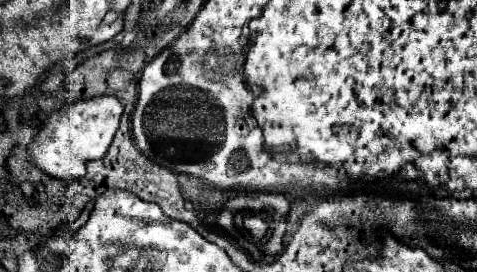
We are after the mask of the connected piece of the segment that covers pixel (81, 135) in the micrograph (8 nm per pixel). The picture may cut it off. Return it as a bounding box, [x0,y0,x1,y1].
[29,95,123,179]

